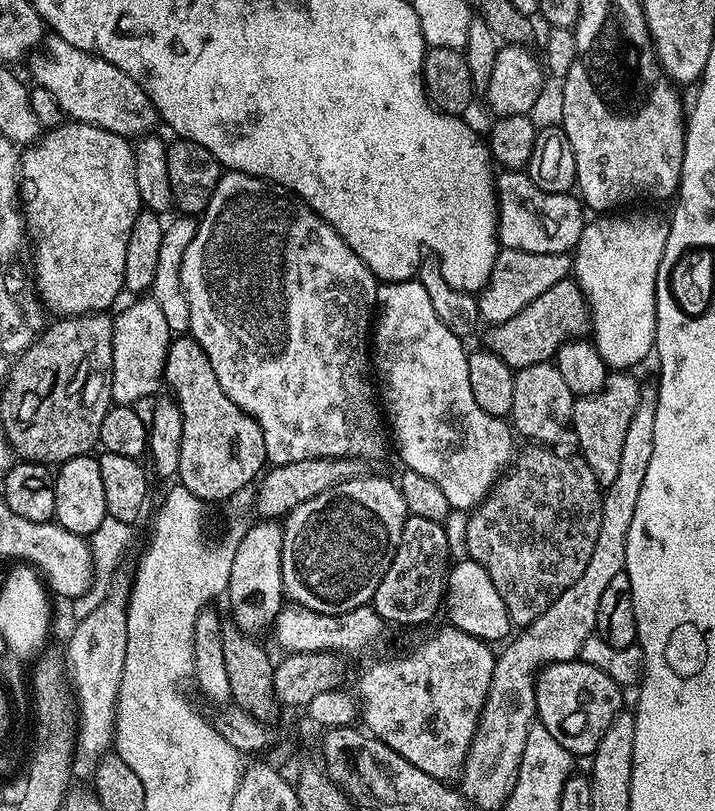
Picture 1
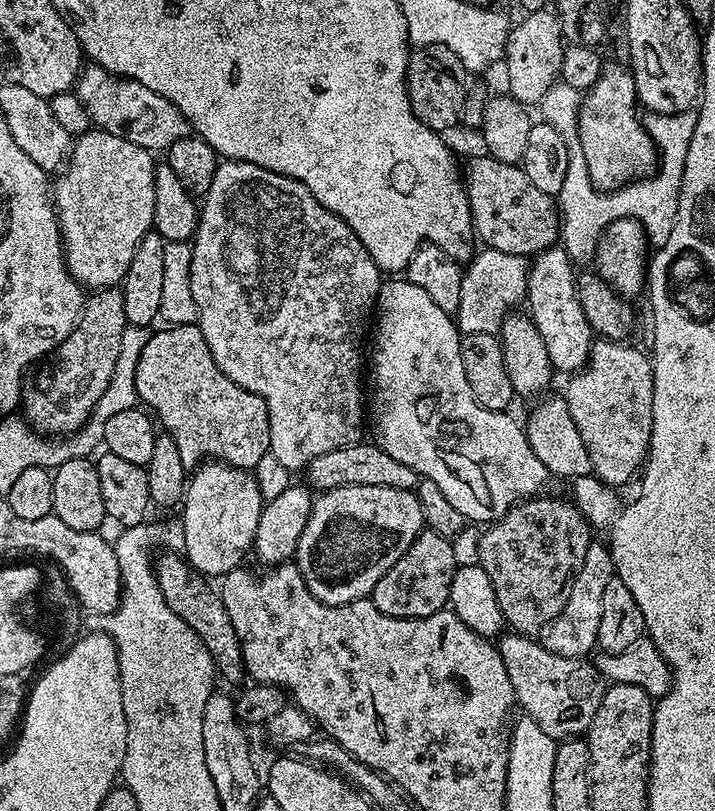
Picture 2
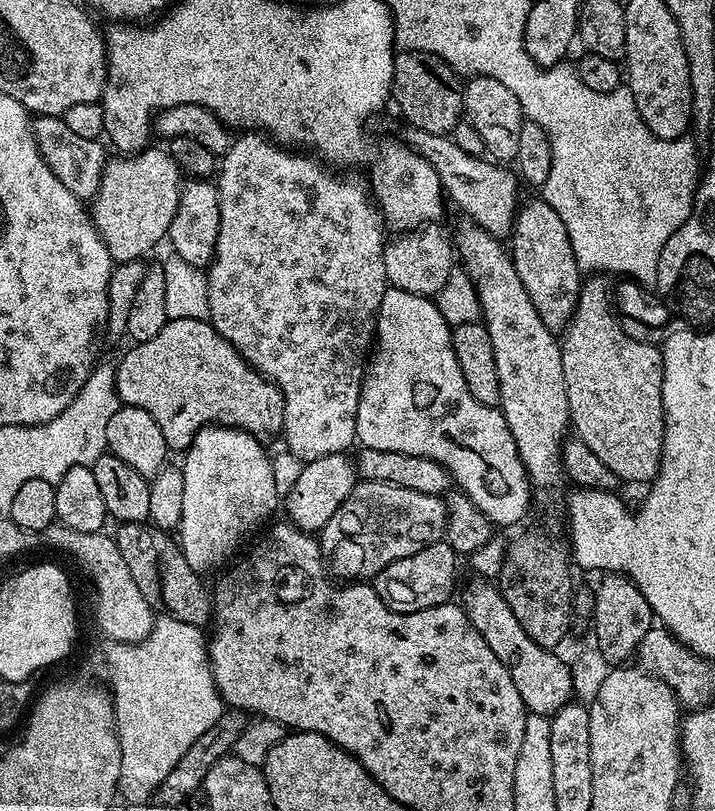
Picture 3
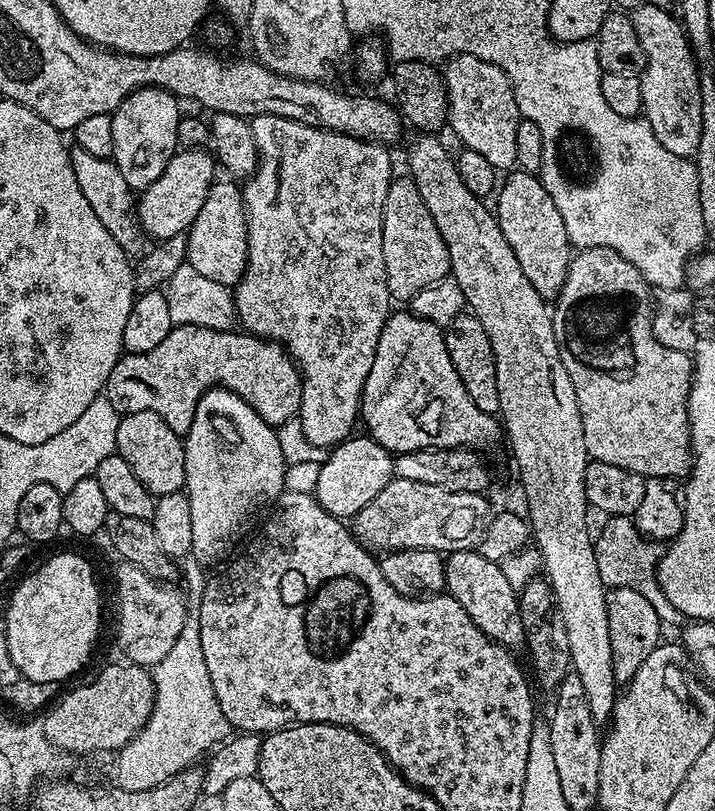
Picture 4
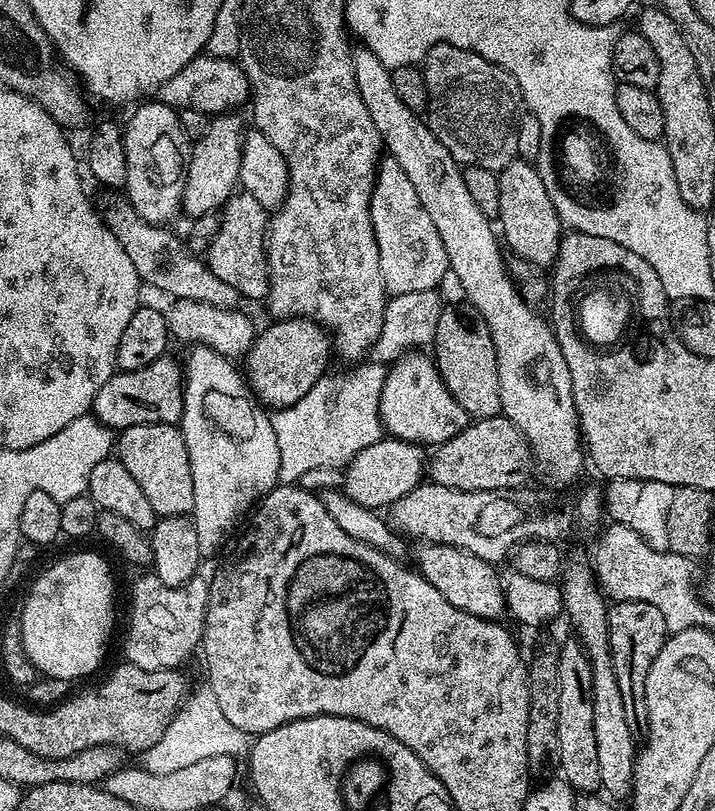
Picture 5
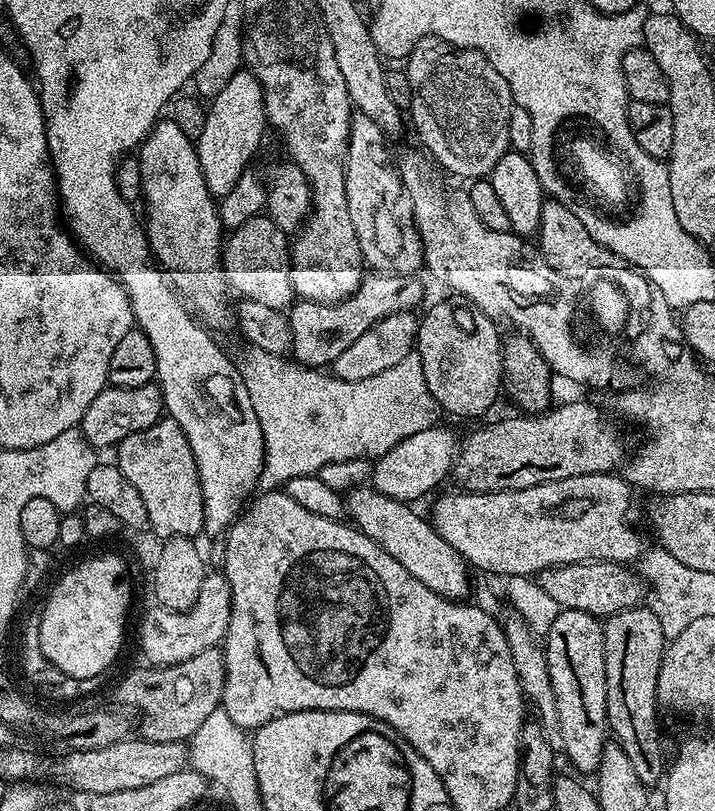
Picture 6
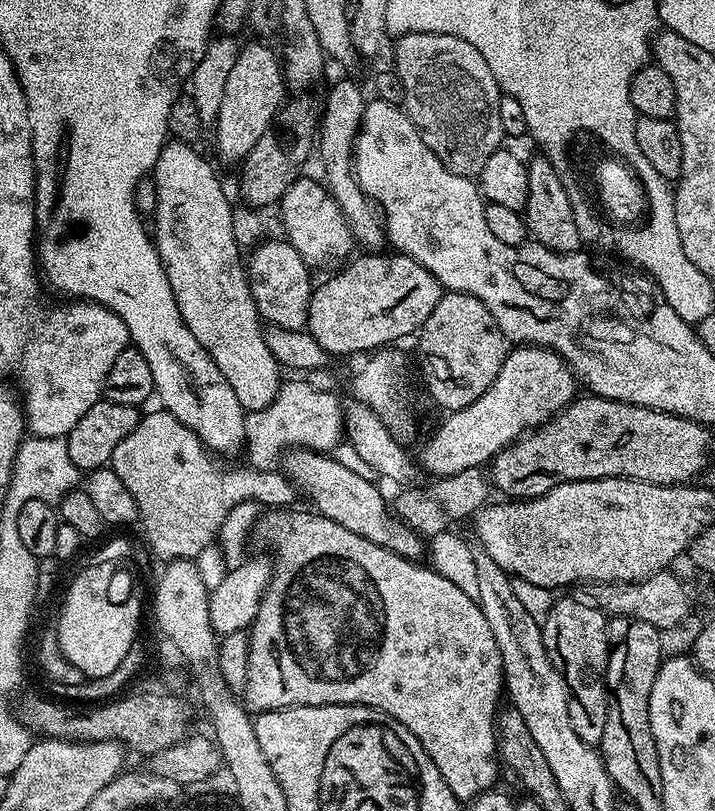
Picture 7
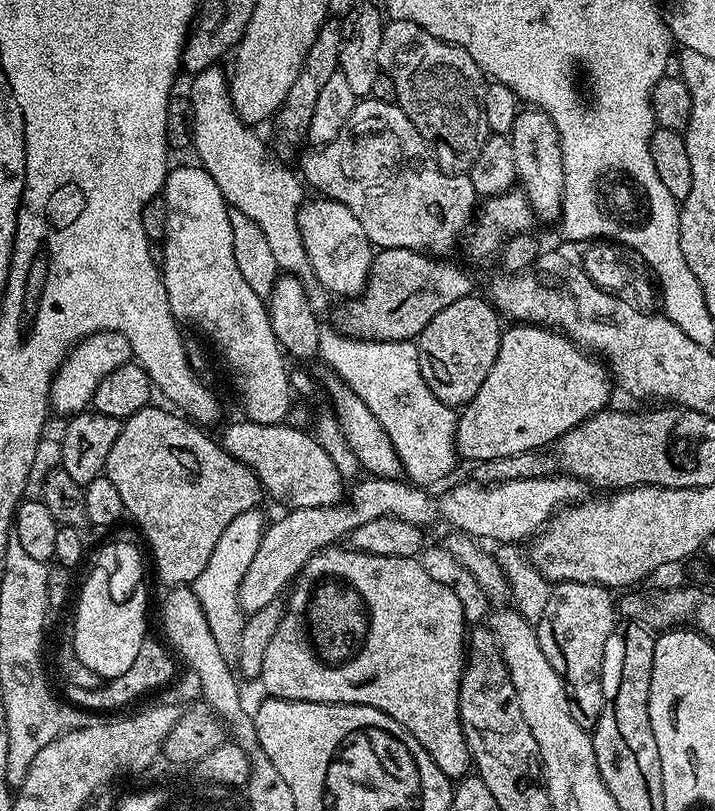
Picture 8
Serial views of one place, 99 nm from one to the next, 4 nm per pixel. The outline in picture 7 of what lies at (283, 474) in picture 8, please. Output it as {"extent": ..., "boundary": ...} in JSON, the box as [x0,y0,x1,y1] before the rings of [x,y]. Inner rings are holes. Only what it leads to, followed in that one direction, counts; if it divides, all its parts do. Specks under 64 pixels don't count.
{"extent":[282,448,425,561],"boundary":[[[293,448],[283,457],[282,471],[295,484],[297,493],[303,499],[305,496],[319,515],[407,560],[419,561],[425,555],[425,541],[394,514],[389,501],[387,504],[383,494],[376,489],[377,485],[346,470],[335,455],[312,452],[309,448]]]}

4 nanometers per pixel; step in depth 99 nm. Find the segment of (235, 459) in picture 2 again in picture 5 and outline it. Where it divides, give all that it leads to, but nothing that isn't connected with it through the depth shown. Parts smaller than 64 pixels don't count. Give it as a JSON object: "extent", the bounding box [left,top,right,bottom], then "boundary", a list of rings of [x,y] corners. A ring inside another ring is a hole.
{"extent":[92,316,333,430],"boundary":[[[292,316],[288,320],[276,320],[269,328],[259,329],[256,341],[248,351],[246,379],[253,396],[261,405],[272,410],[289,408],[296,404],[329,371],[328,359],[333,359],[332,337],[328,329]],[[168,354],[159,356],[150,366],[142,366],[142,370],[113,372],[92,403],[96,419],[113,430],[143,424],[179,425],[184,409],[184,374],[181,365],[170,357]]]}

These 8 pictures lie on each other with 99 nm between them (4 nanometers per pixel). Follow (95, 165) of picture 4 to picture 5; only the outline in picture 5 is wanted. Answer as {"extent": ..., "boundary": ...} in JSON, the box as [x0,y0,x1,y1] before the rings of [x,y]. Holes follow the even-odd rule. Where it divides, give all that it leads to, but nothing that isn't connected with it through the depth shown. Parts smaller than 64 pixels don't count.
{"extent":[104,200,242,308],"boundary":[[[121,200],[104,210],[105,224],[114,234],[123,250],[129,255],[130,262],[134,265],[134,270],[138,272],[141,283],[148,285],[172,295],[173,299],[206,301],[208,304],[216,305],[219,308],[235,308],[242,300],[240,292],[222,282],[220,278],[214,276],[209,270],[207,263],[188,248],[182,238],[174,236],[167,227],[163,225],[150,224],[137,213],[136,210],[126,200]]]}

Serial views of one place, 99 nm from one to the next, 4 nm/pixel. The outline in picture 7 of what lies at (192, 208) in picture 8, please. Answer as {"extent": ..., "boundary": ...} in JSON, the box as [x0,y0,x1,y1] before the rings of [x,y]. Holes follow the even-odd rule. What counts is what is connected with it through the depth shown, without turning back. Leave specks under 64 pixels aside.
{"extent":[150,138,282,413],"boundary":[[[175,138],[169,139],[158,154],[158,162],[152,167],[150,175],[158,186],[158,206],[154,217],[156,253],[160,255],[166,270],[170,290],[174,290],[182,322],[186,322],[190,334],[202,342],[206,354],[214,358],[214,366],[218,366],[218,370],[222,370],[222,378],[230,382],[245,413],[261,412],[270,406],[270,402],[274,402],[278,394],[282,383],[282,367],[264,341],[266,328],[256,309],[242,256],[240,260],[242,248],[236,244],[232,225],[233,201],[228,201],[211,162],[203,160],[196,150],[193,145],[184,144]]]}

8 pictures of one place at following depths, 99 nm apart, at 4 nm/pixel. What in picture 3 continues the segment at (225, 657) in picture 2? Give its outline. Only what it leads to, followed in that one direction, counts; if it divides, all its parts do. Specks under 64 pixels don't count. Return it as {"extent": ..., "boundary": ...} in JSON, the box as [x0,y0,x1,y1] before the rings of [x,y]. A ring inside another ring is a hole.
{"extent":[114,522,213,626],"boundary":[[[151,522],[120,524],[117,529],[114,539],[118,550],[122,550],[122,558],[126,558],[126,566],[145,598],[154,606],[161,604],[171,619],[197,626],[207,625],[213,610],[209,585],[207,588],[200,581],[203,580],[201,573],[190,570],[190,562],[186,562],[180,552],[177,537]]]}

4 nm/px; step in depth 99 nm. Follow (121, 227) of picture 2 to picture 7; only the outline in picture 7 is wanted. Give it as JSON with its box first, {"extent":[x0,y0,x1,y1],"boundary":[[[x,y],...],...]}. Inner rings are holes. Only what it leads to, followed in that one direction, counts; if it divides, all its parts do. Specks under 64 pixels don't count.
{"extent":[216,44,286,162],"boundary":[[[244,44],[238,62],[230,70],[226,91],[218,106],[216,148],[224,160],[240,162],[254,148],[286,100],[286,81],[279,55],[264,44]]]}

